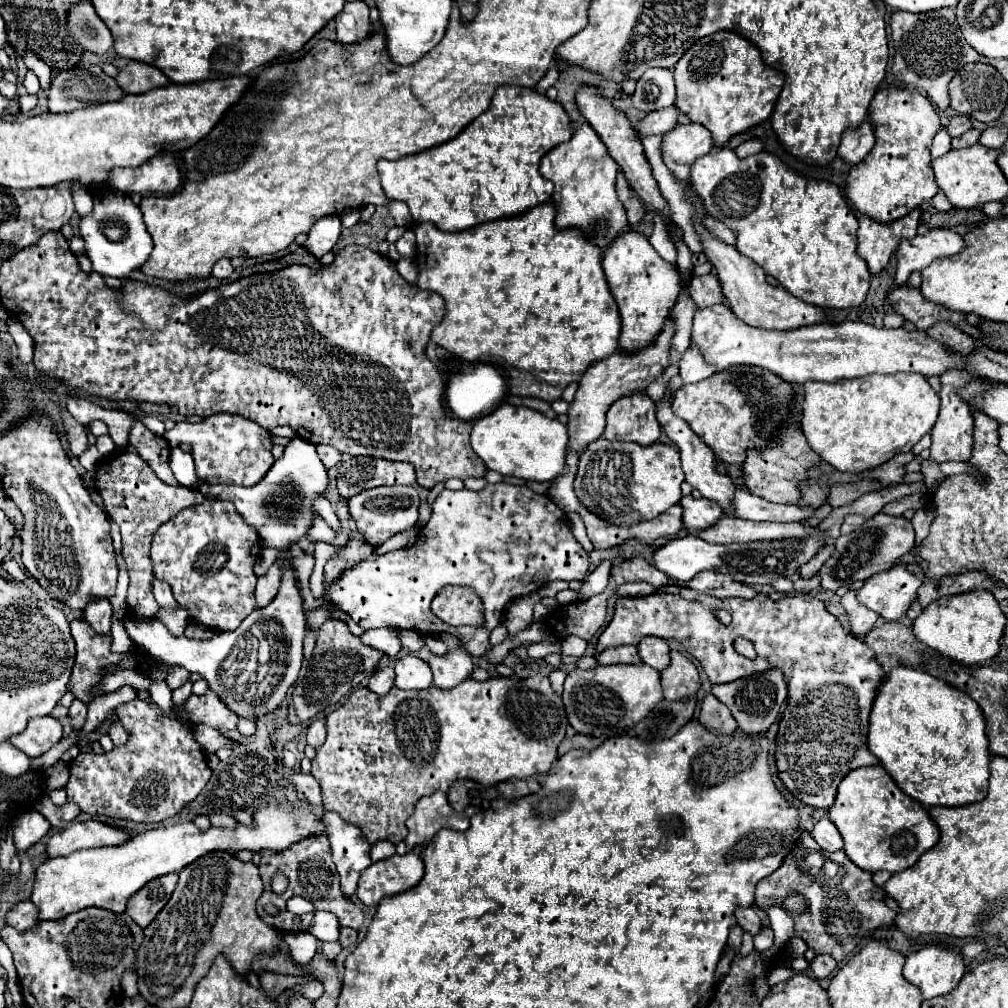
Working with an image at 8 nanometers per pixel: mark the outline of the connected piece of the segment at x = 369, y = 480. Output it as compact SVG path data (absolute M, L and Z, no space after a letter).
M365 456L343 458L337 474L337 488L341 498L351 498L367 488L395 486L395 484L413 486L415 482L417 480L413 464Z

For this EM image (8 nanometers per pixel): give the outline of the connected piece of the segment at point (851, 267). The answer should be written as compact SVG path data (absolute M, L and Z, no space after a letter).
M729 146L713 150L695 160L689 184L703 198L709 216L723 222L737 234L735 248L757 262L765 274L775 276L781 286L799 300L821 308L849 308L859 306L865 300L871 274L867 264L855 252L859 224L835 184L801 176L777 154L759 152L755 156L739 158Z

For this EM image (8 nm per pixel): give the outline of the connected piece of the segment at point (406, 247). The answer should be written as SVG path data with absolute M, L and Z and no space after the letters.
M407 230L399 240L397 240L397 252L401 256L407 256L407 258L413 258L415 256L415 232L413 230Z

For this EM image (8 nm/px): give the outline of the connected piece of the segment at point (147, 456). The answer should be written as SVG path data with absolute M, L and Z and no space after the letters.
M141 422L131 428L129 442L135 446L137 454L155 470L155 474L167 484L179 484L169 468L169 444L163 436L149 432Z

